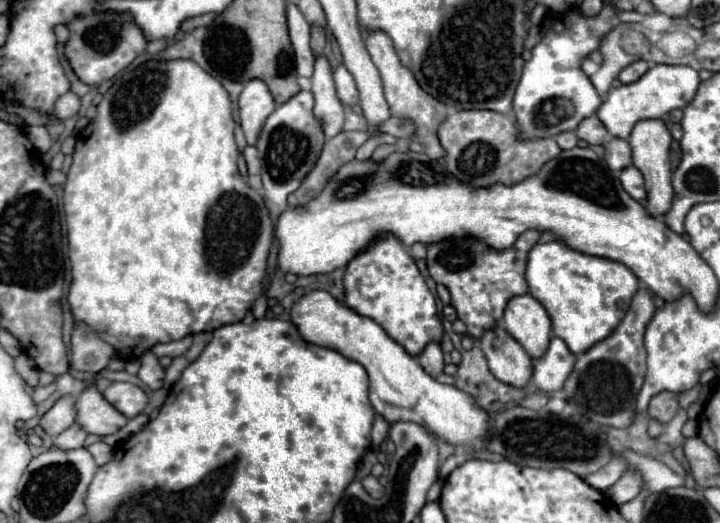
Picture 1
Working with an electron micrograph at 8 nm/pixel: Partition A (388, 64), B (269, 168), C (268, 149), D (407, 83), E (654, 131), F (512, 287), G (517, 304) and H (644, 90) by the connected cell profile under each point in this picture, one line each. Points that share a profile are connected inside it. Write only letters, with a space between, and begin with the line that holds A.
A D
B C
E
F
G
H

